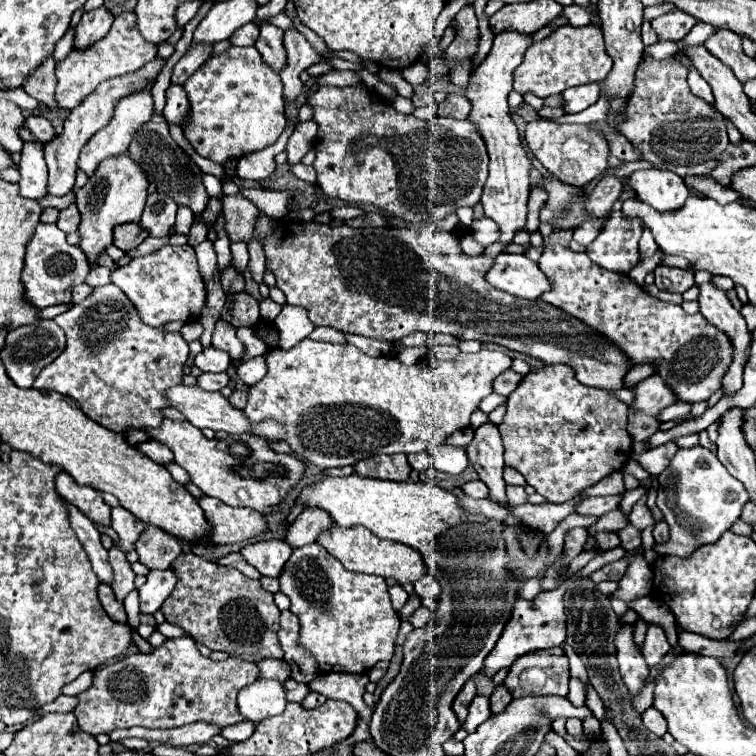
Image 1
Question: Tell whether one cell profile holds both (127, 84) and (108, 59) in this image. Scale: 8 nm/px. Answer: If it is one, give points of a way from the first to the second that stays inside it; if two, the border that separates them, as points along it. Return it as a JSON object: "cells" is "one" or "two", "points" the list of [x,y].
{"cells":"two","points":[[70,110],[78,107],[96,87],[100,86],[100,83],[125,74],[132,74],[157,56]]}

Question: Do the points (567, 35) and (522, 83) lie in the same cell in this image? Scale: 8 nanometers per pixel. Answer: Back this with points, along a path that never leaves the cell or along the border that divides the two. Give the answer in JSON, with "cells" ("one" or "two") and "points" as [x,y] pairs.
{"cells":"one","points":[[566,31],[545,46]]}

